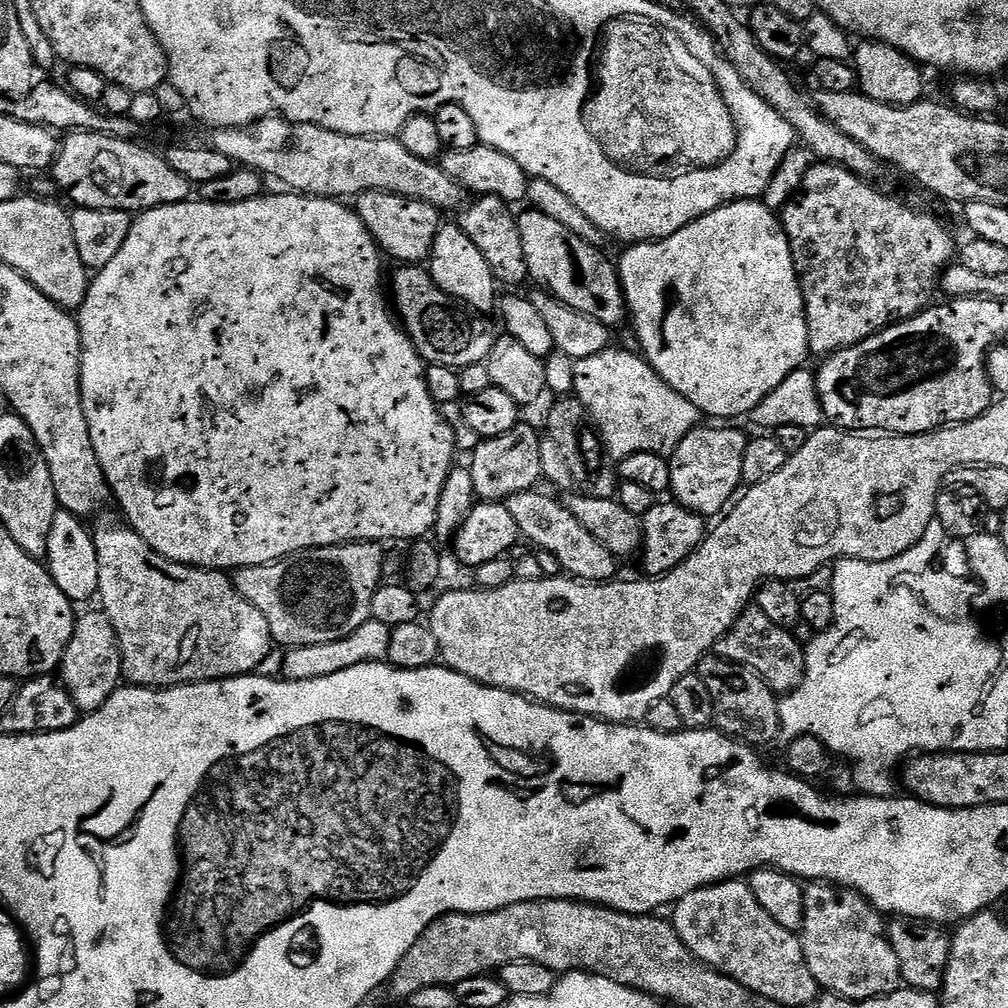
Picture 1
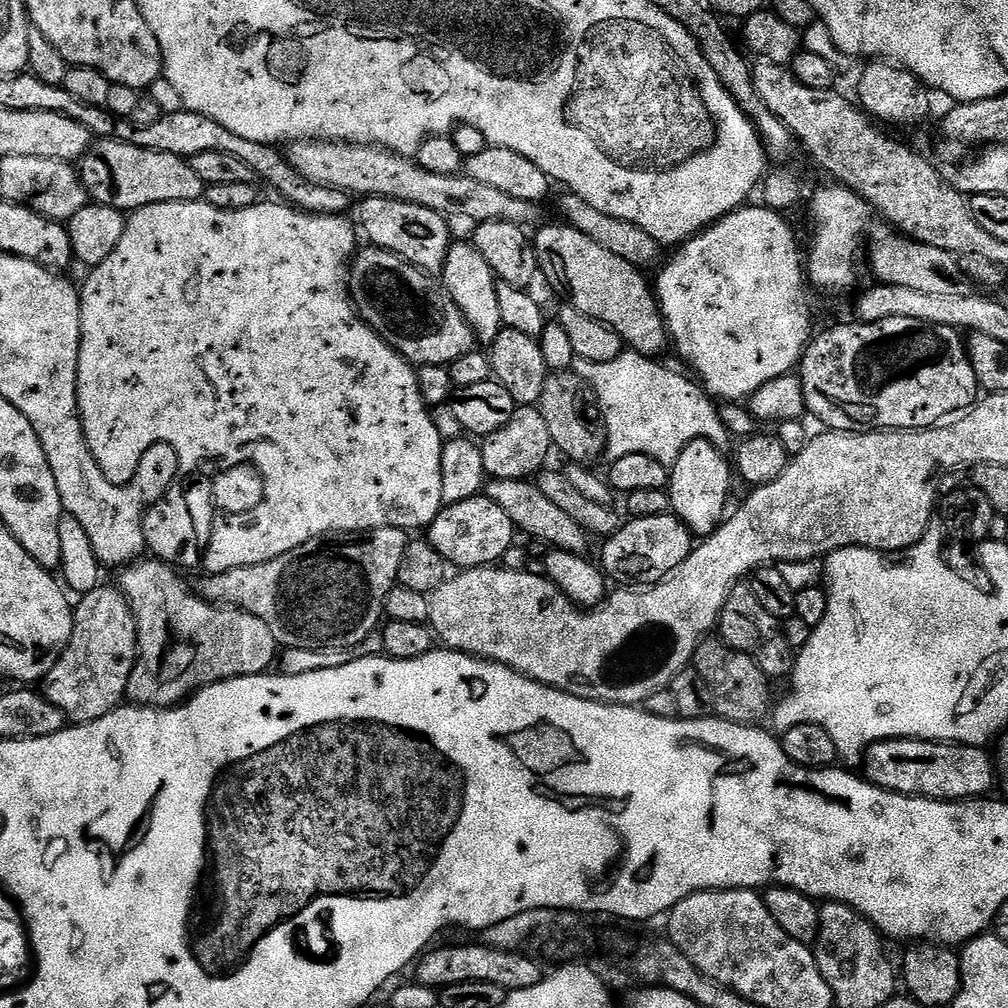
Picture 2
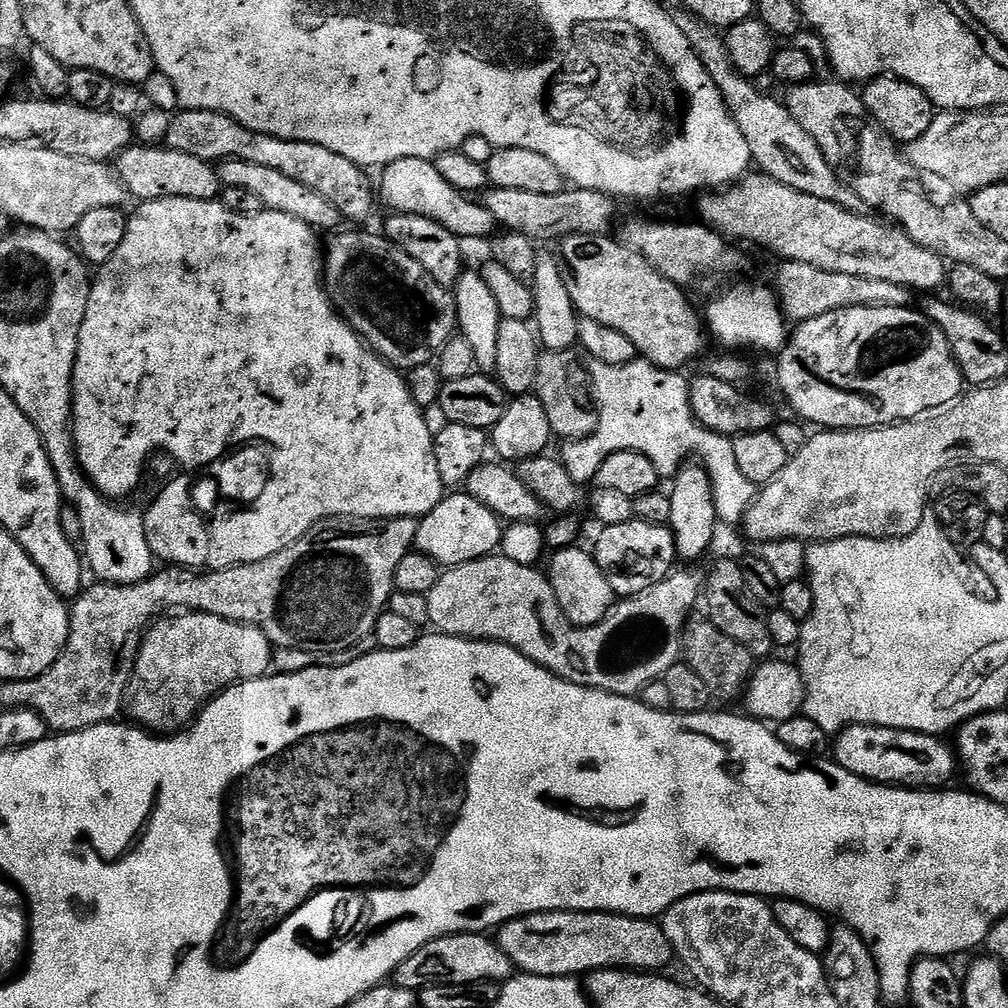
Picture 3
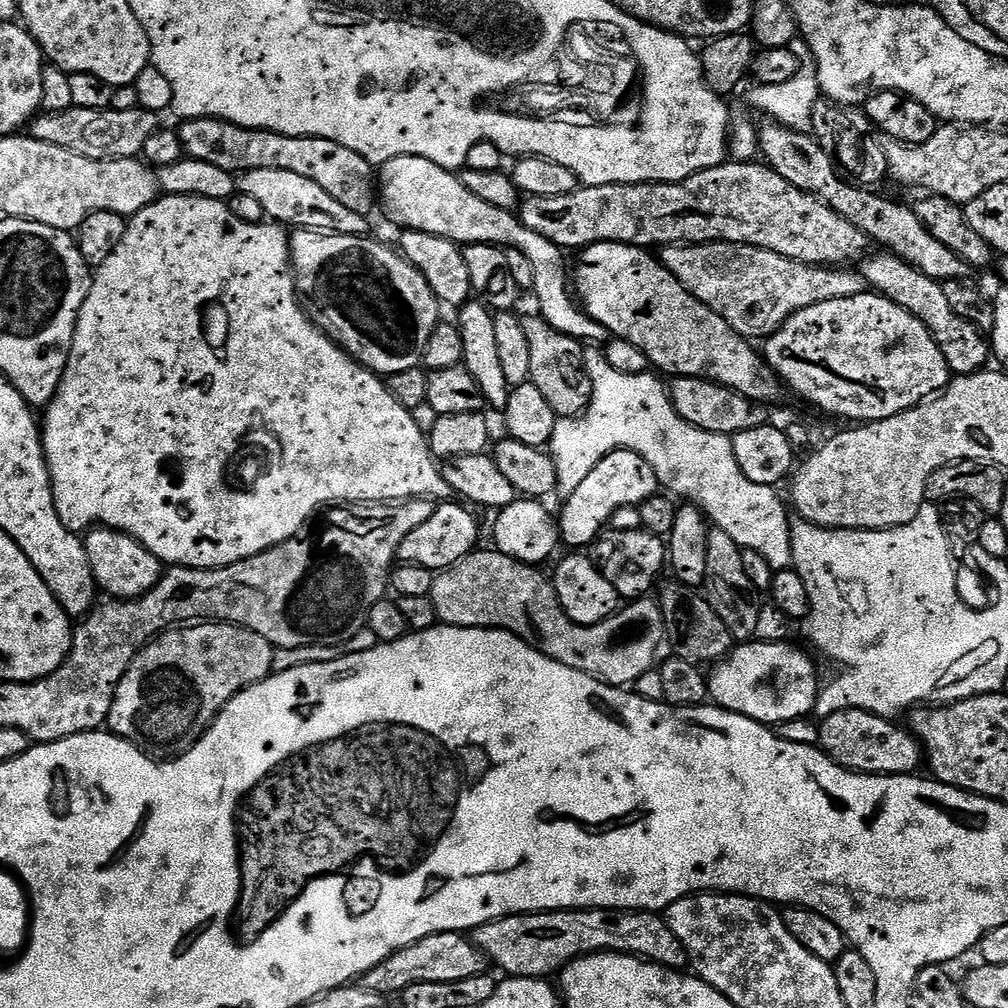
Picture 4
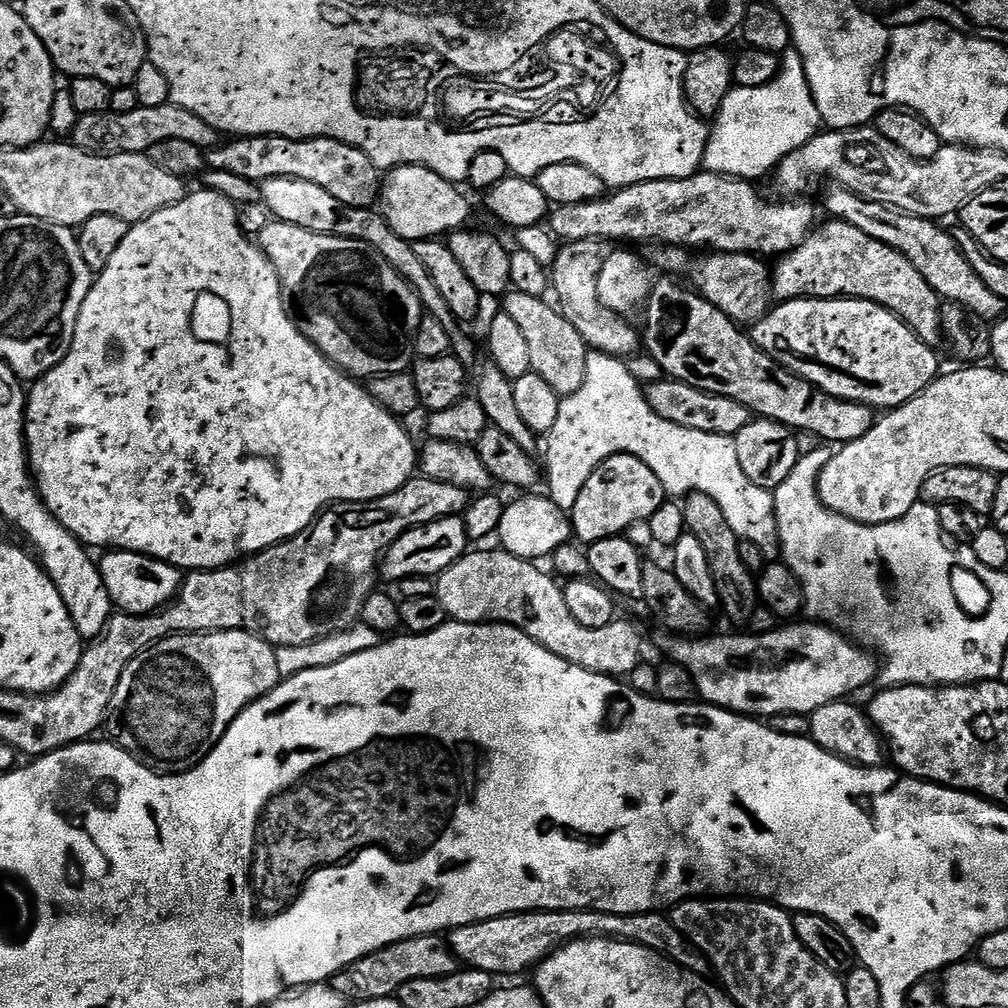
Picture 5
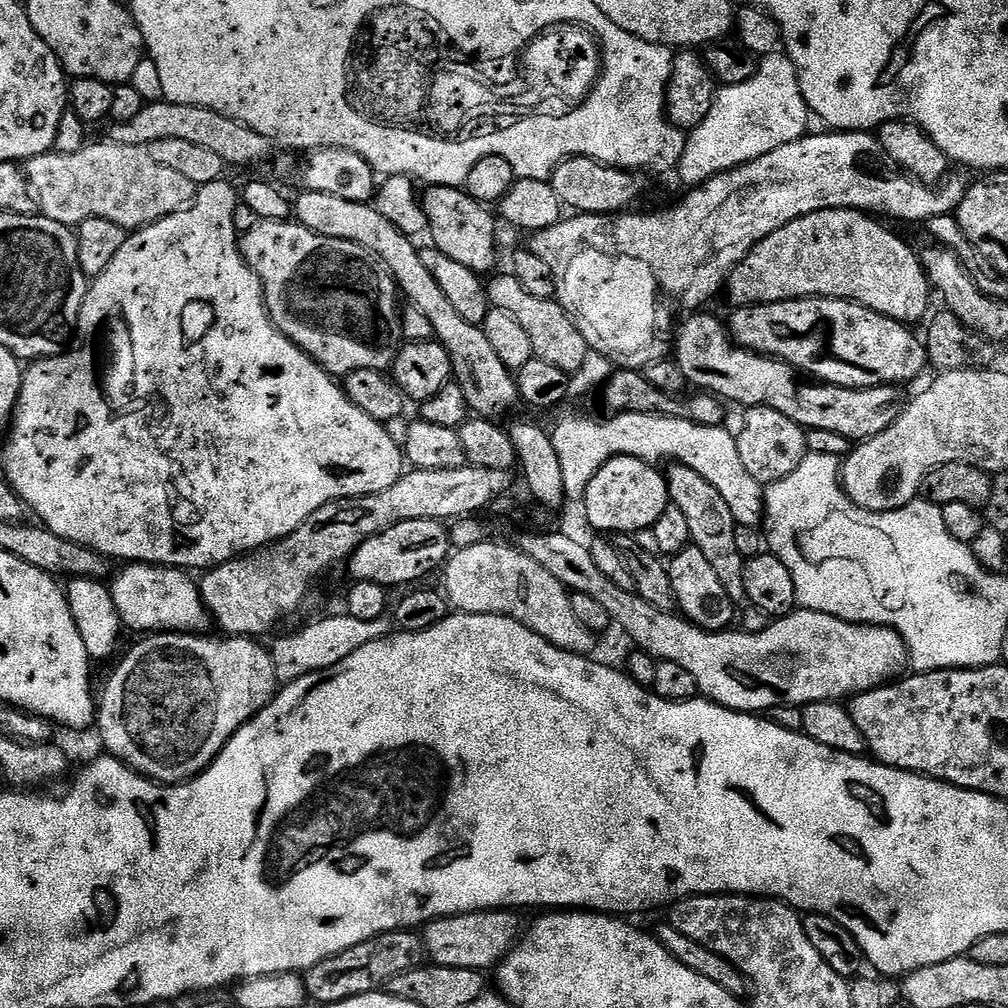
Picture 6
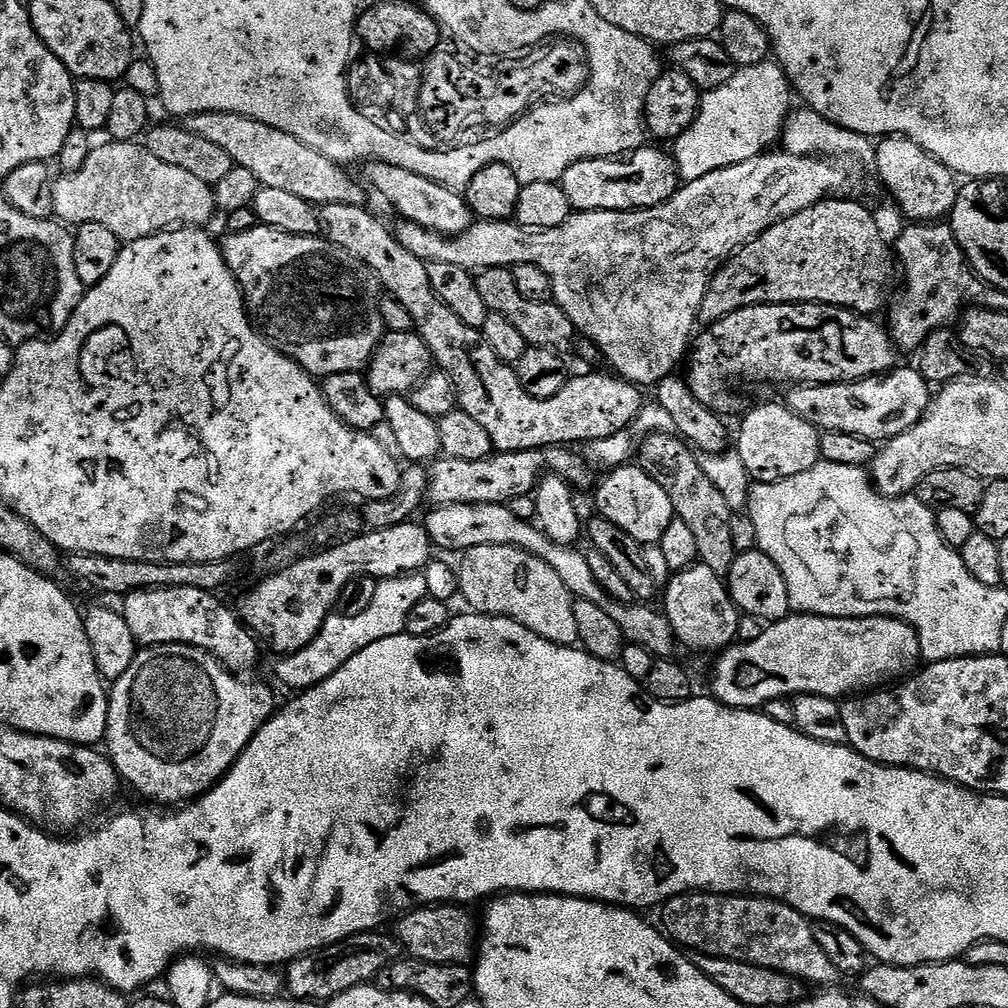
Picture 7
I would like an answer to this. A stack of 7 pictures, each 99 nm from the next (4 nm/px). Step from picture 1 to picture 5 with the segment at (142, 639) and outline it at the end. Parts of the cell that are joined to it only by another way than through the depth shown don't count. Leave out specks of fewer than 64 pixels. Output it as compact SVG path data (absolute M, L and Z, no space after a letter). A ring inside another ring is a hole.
M230 630L229 632L194 632L183 636L168 636L165 640L160 640L157 644L152 644L143 652L138 654L122 670L122 678L118 678L118 686L114 690L114 698L108 707L108 718L106 721L106 732L110 735L111 743L116 744L122 750L126 750L140 764L145 764L147 768L154 769L155 772L171 774L173 772L185 772L195 764L199 764L210 749L226 734L226 730L242 714L242 710L248 705L253 704L255 700L260 700L270 690L274 690L280 683L282 677L278 674L278 658L276 657L276 648L266 643L261 636L255 636L249 632L239 632Z

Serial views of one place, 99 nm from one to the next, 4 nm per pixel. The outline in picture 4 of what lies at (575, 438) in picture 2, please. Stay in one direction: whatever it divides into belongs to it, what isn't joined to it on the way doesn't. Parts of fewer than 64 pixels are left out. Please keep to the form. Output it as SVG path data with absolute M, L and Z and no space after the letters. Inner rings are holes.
M539 314L523 317L526 339L530 346L530 382L550 402L557 417L583 416L592 401L592 383L584 365L585 345L579 339L559 333Z

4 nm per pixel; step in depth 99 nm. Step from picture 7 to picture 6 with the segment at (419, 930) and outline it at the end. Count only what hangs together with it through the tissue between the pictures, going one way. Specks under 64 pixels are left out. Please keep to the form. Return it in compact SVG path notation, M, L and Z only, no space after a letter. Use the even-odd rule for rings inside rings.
M512 910L467 912L461 916L443 916L430 920L422 928L422 939L429 961L438 966L450 966L458 970L492 970L512 950L522 932L520 920Z

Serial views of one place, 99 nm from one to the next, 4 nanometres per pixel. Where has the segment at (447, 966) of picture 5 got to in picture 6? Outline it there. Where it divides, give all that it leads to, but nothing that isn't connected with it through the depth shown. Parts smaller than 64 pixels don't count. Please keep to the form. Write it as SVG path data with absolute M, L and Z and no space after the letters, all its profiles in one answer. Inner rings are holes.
M399 928L366 942L358 942L358 946L350 946L350 950L342 950L318 962L303 973L304 985L313 1001L316 999L320 1004L335 1006L346 998L381 991L390 982L390 978L398 978L398 974L406 974L406 970L421 967L425 960L426 949L421 933Z

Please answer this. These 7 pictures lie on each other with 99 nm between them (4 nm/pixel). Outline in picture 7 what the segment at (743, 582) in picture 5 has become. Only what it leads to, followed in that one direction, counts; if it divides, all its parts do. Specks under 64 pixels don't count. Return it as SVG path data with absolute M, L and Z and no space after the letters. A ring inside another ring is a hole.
M648 436L638 444L638 467L670 497L675 519L686 522L687 528L694 533L694 539L700 555L699 563L710 566L714 574L727 577L730 566L737 556L734 541L730 538L730 522L734 509L722 498L722 490L710 482L710 478L700 468L700 460L680 438L669 436ZM640 456L640 460L639 460Z

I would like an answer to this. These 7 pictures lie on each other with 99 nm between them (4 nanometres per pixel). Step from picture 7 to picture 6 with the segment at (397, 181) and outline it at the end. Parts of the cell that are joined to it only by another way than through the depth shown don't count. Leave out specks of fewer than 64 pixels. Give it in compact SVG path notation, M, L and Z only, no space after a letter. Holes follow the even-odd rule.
M437 184L423 189L422 203L424 205L426 232L427 235L432 235L431 243L434 247L442 250L442 254L454 258L454 262L460 263L461 266L470 266L470 270L481 274L493 271L491 268L496 264L496 224L498 225L498 220L493 213L493 217L488 213L491 211L485 205L479 204L464 188L447 188Z

